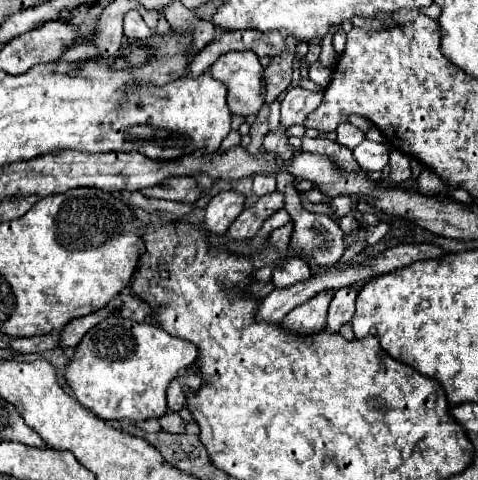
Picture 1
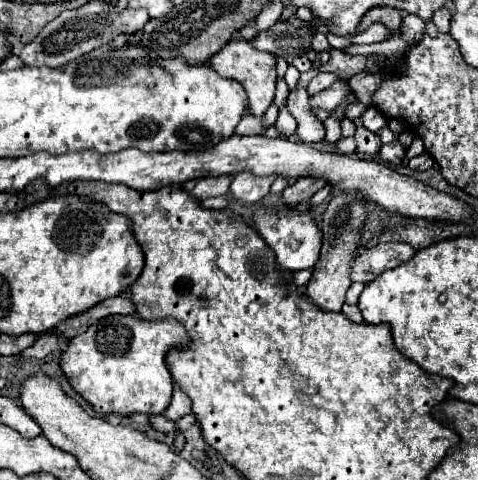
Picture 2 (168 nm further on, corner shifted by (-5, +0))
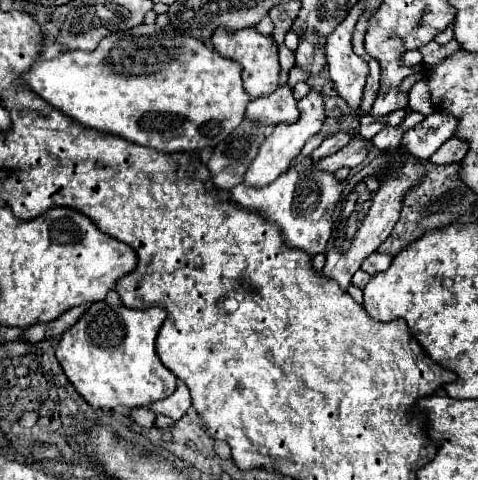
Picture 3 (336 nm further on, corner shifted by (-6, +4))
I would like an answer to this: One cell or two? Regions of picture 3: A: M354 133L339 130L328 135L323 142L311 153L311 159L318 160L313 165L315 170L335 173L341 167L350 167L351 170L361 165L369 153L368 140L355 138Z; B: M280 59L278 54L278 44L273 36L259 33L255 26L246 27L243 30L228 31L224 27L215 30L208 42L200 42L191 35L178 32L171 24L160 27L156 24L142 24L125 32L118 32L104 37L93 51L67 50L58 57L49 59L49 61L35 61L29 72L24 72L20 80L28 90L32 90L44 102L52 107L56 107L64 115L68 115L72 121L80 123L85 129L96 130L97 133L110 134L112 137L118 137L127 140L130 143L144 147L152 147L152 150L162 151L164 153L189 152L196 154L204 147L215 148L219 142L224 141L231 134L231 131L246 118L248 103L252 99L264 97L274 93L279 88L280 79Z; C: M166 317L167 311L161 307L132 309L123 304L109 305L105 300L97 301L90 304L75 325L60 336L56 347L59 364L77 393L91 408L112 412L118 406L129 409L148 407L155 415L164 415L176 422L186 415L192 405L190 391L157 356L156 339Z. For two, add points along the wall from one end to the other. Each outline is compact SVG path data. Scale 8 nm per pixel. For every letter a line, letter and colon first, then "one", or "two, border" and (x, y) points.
A: two, border (352, 140), (335, 152), (318, 160)
B: two, border (209, 41), (221, 54), (231, 58), (242, 67), (242, 86), (252, 98)
C: two, border (178, 380), (172, 393), (164, 398), (155, 400), (148, 408)

